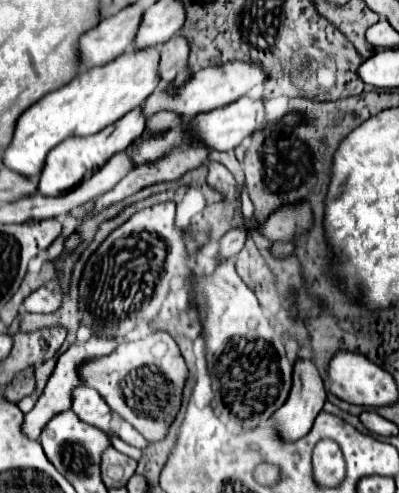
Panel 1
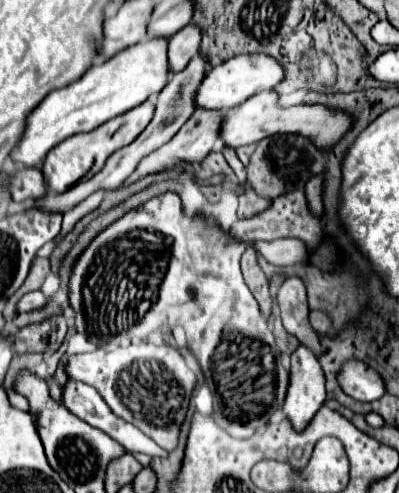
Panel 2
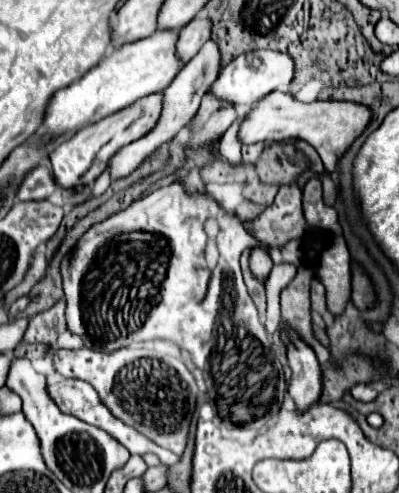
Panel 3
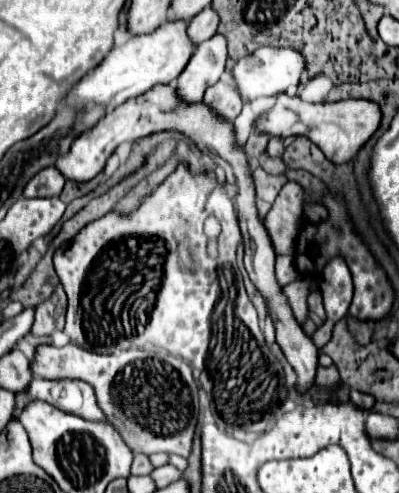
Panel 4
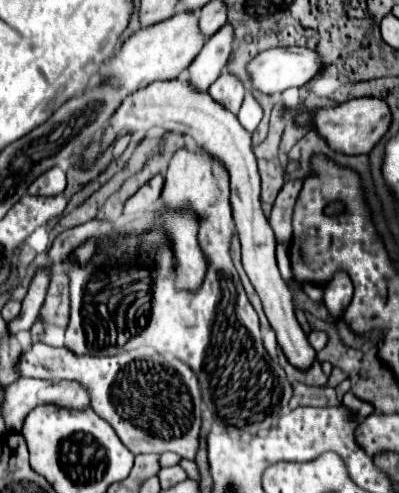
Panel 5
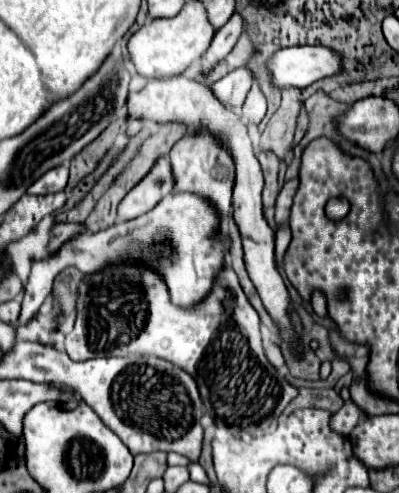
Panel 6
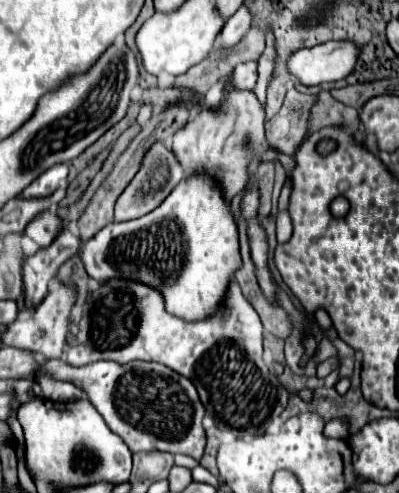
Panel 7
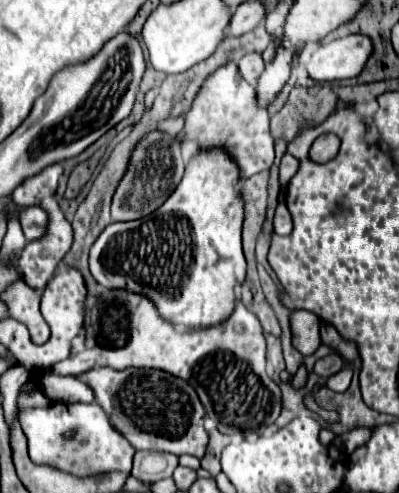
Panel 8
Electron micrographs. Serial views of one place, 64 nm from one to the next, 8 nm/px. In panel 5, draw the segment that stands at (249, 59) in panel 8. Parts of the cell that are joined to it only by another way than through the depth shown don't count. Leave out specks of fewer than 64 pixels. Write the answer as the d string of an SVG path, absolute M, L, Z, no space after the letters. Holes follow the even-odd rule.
M222 74L210 88L208 94L222 104L226 110L230 110L232 114L238 114L240 106L242 106L242 98L244 98L244 86L242 82L232 76L232 74Z

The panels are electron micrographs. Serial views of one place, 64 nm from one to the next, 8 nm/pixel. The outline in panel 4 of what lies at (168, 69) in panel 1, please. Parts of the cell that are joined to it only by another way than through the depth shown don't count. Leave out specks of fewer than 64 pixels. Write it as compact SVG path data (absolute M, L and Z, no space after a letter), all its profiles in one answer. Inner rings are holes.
M206 6L198 16L194 16L188 24L188 38L192 42L194 48L198 48L204 40L212 38L216 34L216 26L218 26L218 14Z

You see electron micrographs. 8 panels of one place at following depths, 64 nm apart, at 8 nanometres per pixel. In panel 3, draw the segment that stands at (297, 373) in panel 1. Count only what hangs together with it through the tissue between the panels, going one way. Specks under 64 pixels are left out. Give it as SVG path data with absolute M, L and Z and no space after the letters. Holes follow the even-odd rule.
M280 324L282 340L288 346L288 362L292 368L292 380L288 386L290 398L296 402L298 412L306 412L322 396L322 370L314 350L298 338L294 330Z

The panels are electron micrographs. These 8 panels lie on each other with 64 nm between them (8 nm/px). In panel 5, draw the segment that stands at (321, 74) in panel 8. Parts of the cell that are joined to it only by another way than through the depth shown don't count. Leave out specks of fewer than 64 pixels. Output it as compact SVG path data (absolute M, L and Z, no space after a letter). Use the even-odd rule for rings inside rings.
M270 48L260 52L258 56L254 56L248 64L246 64L246 74L250 78L252 90L254 92L262 92L262 94L280 94L286 88L300 88L302 84L306 84L316 72L320 70L318 64L318 54L308 50L308 48Z

